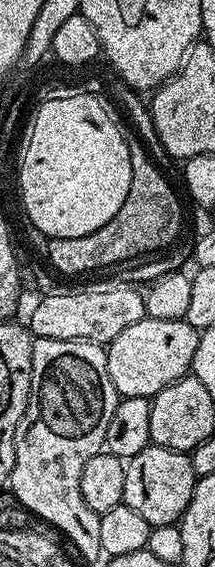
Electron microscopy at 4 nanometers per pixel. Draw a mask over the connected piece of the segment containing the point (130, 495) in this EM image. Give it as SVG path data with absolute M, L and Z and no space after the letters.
M149 444L126 462L123 504L133 507L133 511L153 527L174 525L182 517L185 507L189 507L189 499L193 499L196 480L188 454Z

